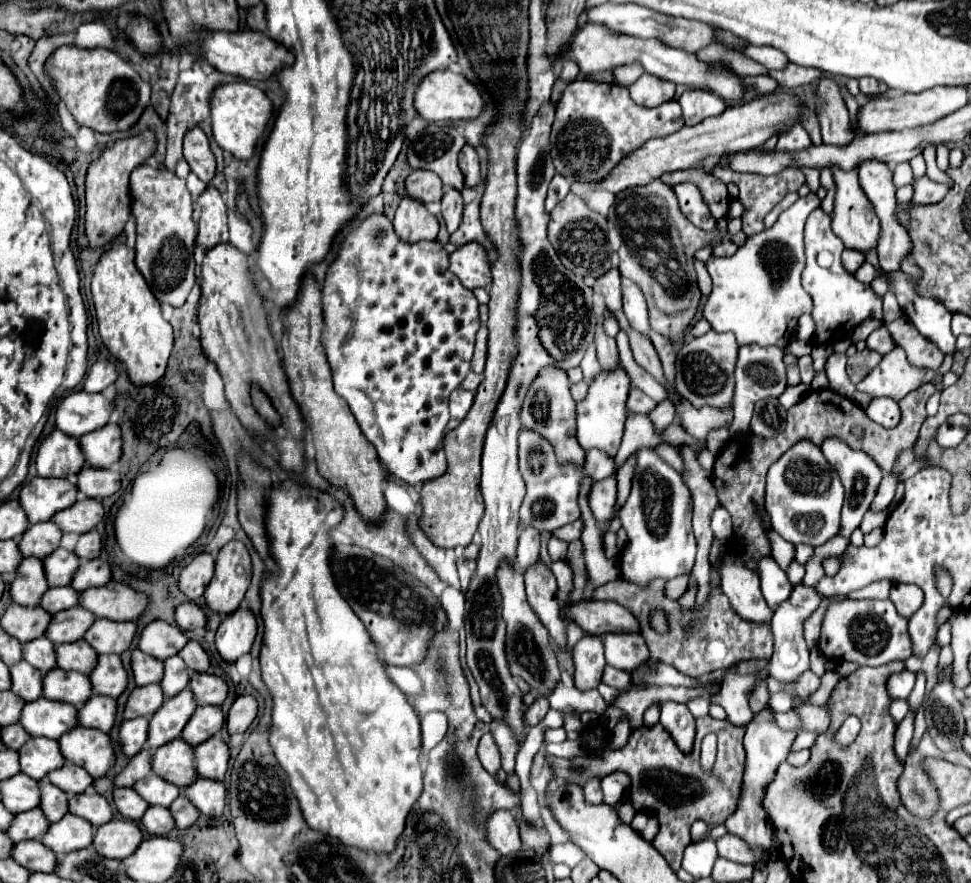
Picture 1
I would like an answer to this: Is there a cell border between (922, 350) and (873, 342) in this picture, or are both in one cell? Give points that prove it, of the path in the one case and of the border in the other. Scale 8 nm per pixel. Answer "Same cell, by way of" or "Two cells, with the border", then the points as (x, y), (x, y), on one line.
Two cells, with the border (883, 324), (886, 326), (886, 329), (888, 329), (888, 331), (890, 332), (890, 335), (892, 336), (892, 339), (894, 340), (894, 343), (897, 346)

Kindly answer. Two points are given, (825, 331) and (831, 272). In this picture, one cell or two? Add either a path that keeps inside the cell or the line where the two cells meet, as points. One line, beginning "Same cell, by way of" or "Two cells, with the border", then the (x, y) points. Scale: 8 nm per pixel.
Same cell, by way of (829, 302)

